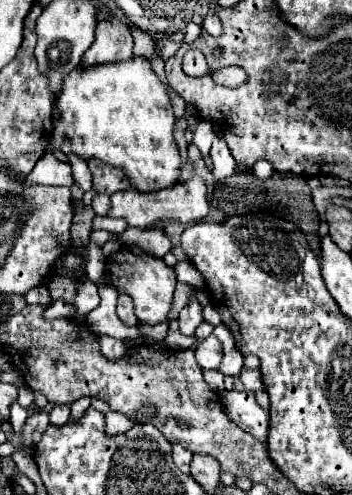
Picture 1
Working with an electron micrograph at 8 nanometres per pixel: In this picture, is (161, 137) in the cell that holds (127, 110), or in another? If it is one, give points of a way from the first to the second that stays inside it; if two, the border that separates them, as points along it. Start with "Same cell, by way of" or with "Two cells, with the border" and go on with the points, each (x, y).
Same cell, by way of (130, 126)

